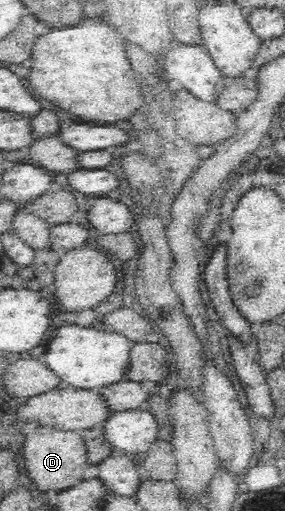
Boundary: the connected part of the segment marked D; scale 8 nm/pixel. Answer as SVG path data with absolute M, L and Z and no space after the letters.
M37 426L26 436L23 443L27 473L34 487L41 492L50 489L61 492L93 475L95 467L108 456L116 454L113 446L104 437L101 427L83 431L64 431L54 427Z

